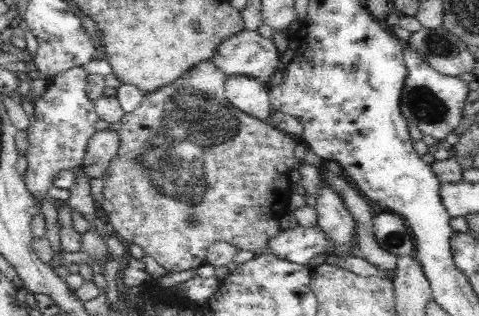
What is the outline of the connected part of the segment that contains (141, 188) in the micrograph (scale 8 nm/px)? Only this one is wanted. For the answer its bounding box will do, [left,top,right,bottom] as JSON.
[99,60,297,272]

